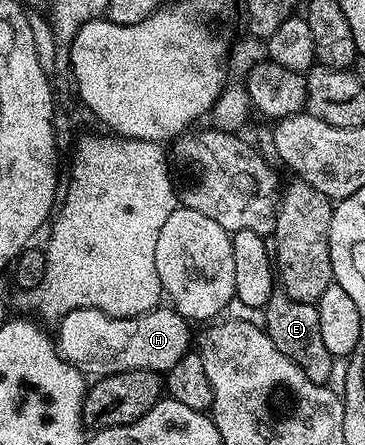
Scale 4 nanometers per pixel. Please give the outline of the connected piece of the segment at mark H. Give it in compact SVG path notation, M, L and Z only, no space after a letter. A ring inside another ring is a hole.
M173 307L150 309L147 313L141 313L135 317L113 317L99 309L77 309L57 322L56 350L63 361L75 365L83 375L89 375L94 379L133 369L152 371L162 375L167 369L171 369L173 365L178 363L191 348L192 337L190 341L189 328L191 329L191 326L186 318L181 317Z

